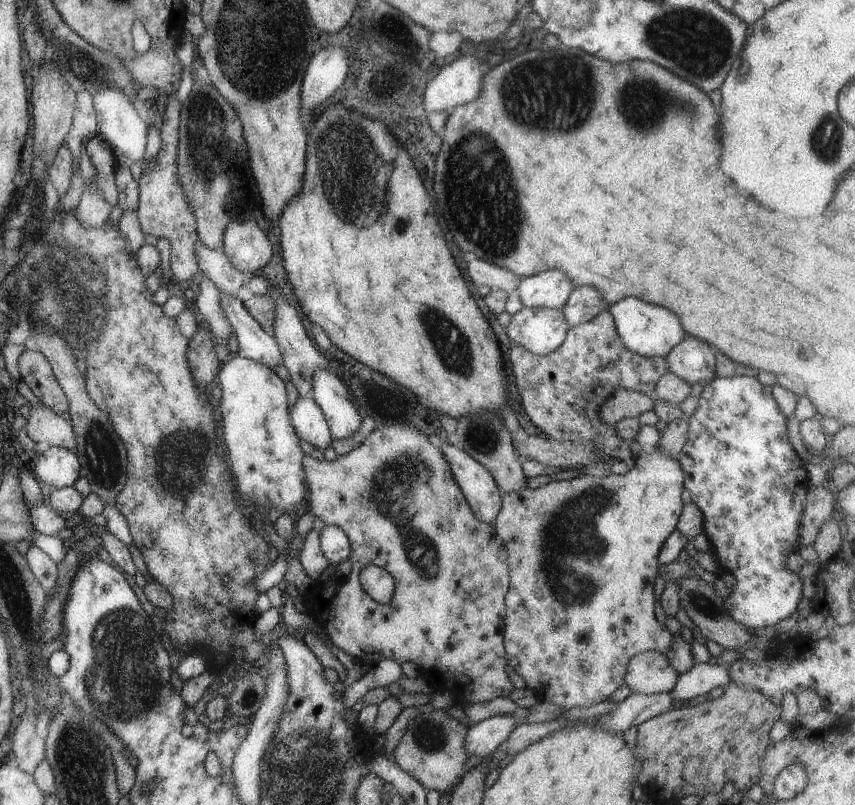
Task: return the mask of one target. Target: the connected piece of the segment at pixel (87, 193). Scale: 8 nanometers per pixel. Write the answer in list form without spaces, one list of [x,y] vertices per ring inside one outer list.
[[[87,185],[73,209],[80,225],[85,228],[98,227],[109,216],[112,206],[102,197],[95,185]]]

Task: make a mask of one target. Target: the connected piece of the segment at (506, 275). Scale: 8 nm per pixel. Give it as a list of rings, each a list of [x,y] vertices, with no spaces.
[[[471,260],[467,264],[467,274],[477,286],[485,285],[490,289],[501,289],[507,293],[518,285],[517,275],[514,275],[513,272],[509,272],[505,268],[499,270],[497,266],[483,262],[483,260]]]

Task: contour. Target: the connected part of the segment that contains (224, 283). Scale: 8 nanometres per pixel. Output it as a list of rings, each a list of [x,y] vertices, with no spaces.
[[[199,239],[194,246],[198,271],[205,273],[220,293],[235,297],[237,290],[246,282],[247,272],[237,270],[221,249],[207,248]]]

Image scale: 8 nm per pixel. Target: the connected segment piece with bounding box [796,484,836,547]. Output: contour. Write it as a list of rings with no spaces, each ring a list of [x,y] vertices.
[[[825,485],[810,486],[806,492],[804,511],[800,518],[800,535],[796,546],[812,544],[820,524],[836,517],[835,496]]]

